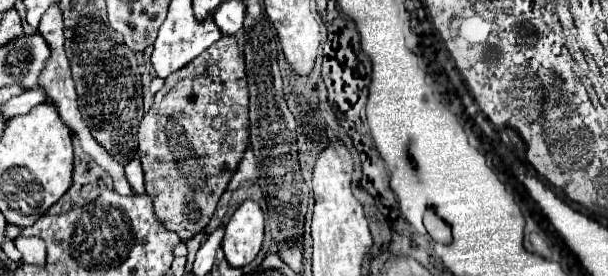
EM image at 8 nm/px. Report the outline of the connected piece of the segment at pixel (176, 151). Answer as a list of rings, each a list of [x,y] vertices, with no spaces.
[[[221,37],[203,57],[197,57],[187,65],[187,69],[179,69],[179,73],[171,73],[165,79],[165,87],[157,91],[155,101],[147,115],[139,125],[139,159],[145,173],[145,191],[153,199],[155,217],[163,221],[165,229],[177,233],[183,241],[205,231],[209,219],[213,217],[221,195],[225,193],[229,179],[233,177],[243,153],[245,139],[249,133],[249,91],[245,81],[245,63],[239,53],[239,45],[235,37]]]

